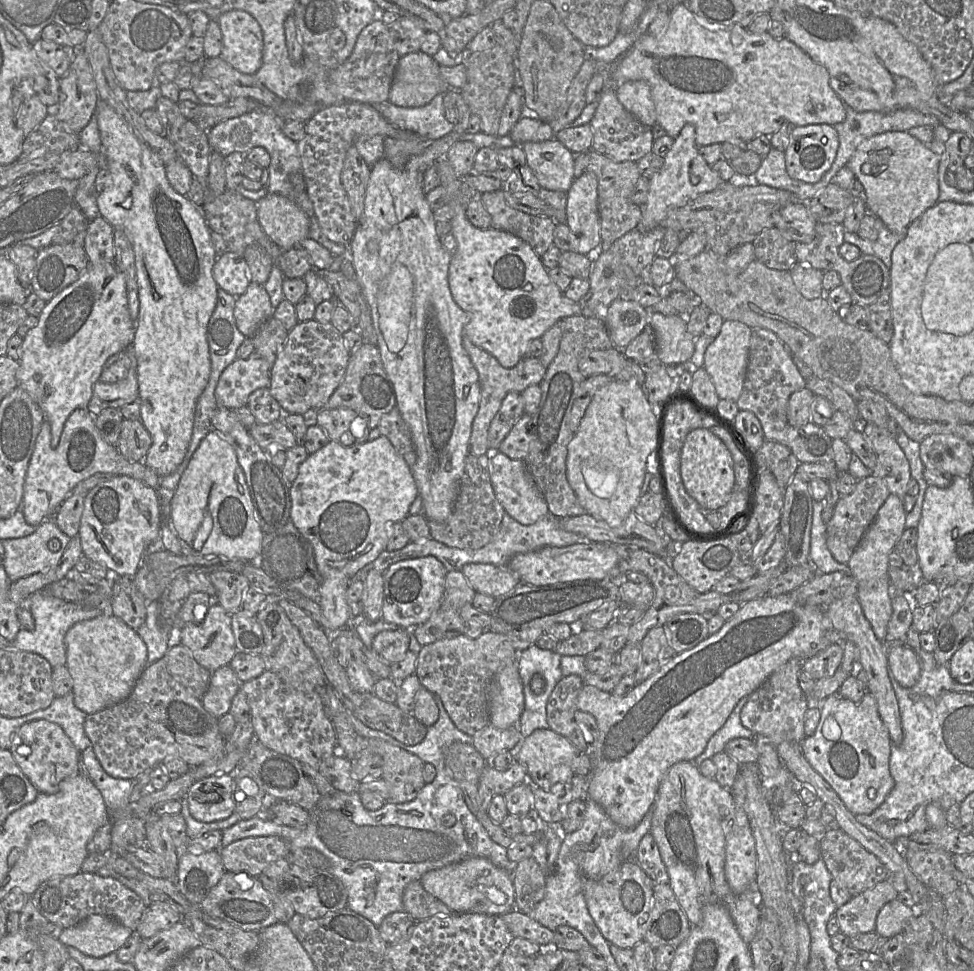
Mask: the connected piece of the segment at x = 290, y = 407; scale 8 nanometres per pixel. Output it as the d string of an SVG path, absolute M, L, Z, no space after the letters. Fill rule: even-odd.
M315 318L298 322L288 332L287 341L271 368L270 393L284 414L313 415L341 383L350 355L342 334L330 322L321 323Z

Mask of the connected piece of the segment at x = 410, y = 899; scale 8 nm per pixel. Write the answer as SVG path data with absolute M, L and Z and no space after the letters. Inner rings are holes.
M418 880L407 884L402 901L403 911L408 912L416 921L424 920L434 915L454 913L441 900L428 893Z

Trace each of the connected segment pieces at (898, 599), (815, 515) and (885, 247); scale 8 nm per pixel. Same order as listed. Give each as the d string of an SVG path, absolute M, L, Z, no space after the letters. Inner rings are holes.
M903 592L903 594L896 594L892 598L892 616L887 626L887 636L882 645L885 645L886 640L899 640L912 649L920 649L921 644L919 640L920 633L913 626L912 610L915 606L909 600L909 595L913 592Z
M823 501L812 503L812 526L810 534L810 562L818 573L829 574L841 572L851 575L847 564L837 562L829 551L826 544L826 524L823 522L821 513L824 508Z
M878 218L875 221L878 238L875 241L861 238L857 233L845 231L844 241L857 246L864 255L873 255L882 260L890 269L892 265L892 252L894 248L906 237L906 231L901 233L891 232Z

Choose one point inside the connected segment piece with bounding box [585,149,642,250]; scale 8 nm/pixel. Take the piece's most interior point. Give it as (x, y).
(618, 214)

